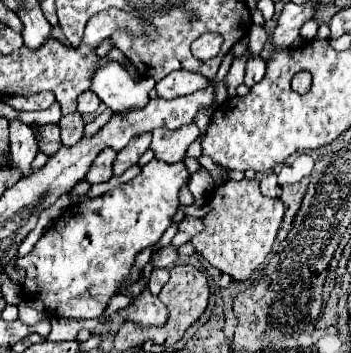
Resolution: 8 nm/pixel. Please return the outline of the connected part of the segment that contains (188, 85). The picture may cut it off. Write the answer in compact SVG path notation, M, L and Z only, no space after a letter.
M174 71L162 81L156 83L156 93L162 99L176 99L180 95L190 95L198 89L204 89L210 81L198 73L190 71Z

